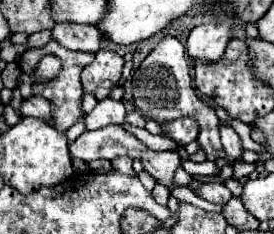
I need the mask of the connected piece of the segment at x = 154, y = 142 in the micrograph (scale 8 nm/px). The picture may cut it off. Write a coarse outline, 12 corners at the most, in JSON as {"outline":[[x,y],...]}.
{"outline":[[124,128],[141,140],[152,151],[177,149],[174,140],[152,135],[145,128]]}

